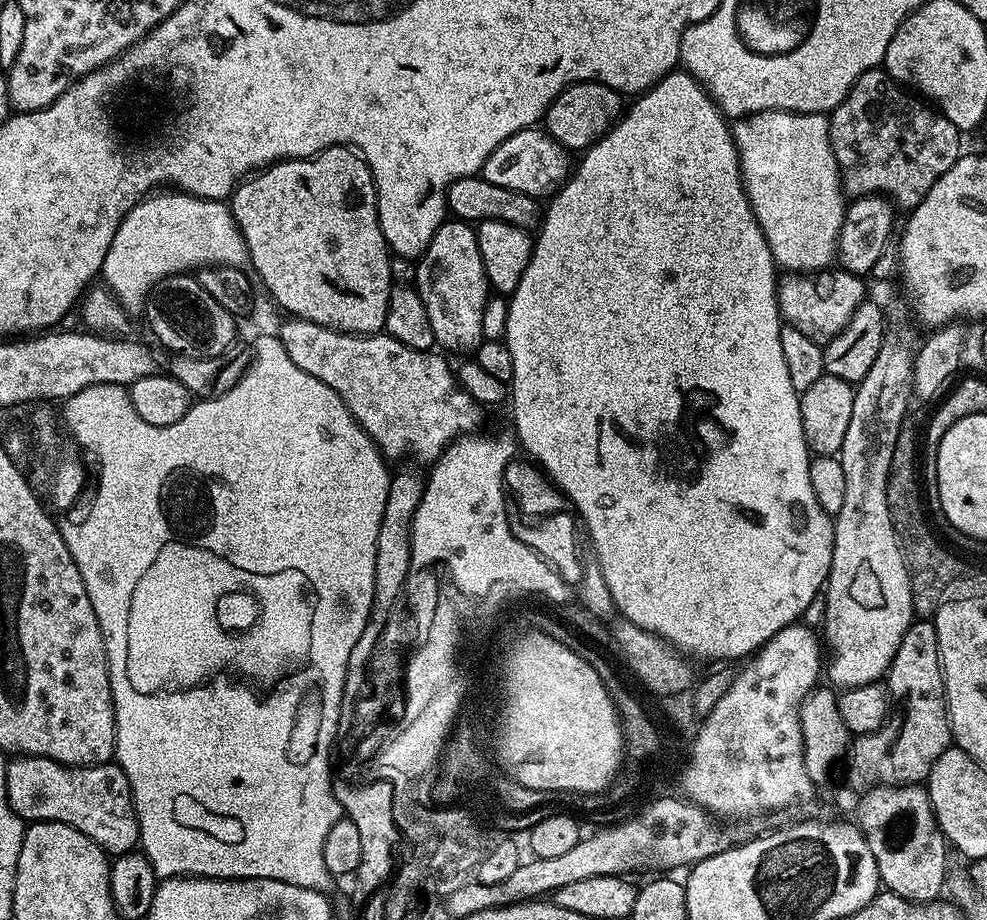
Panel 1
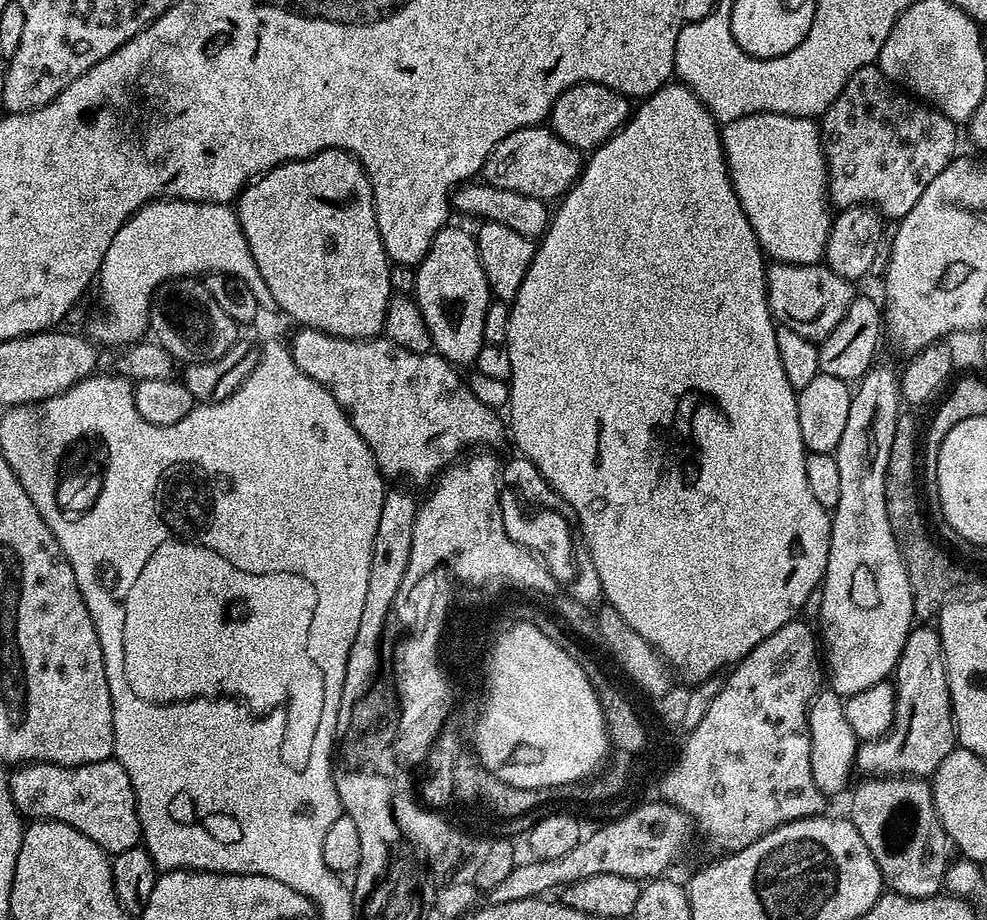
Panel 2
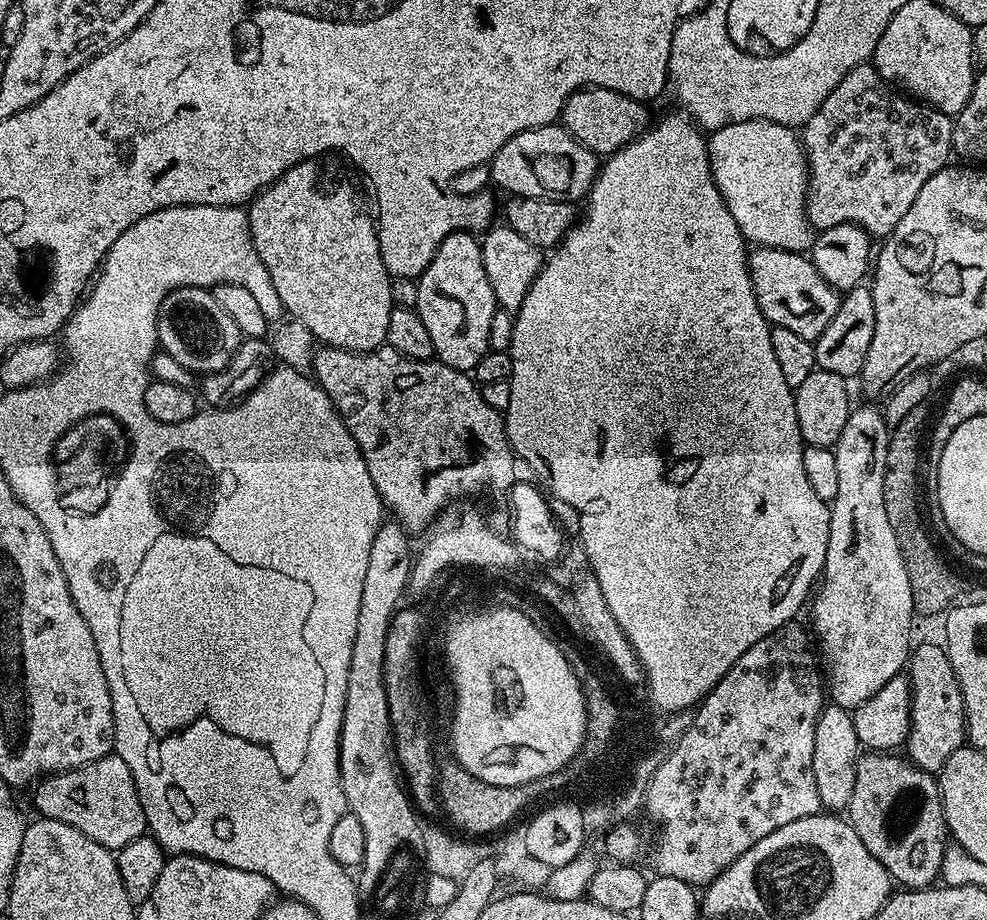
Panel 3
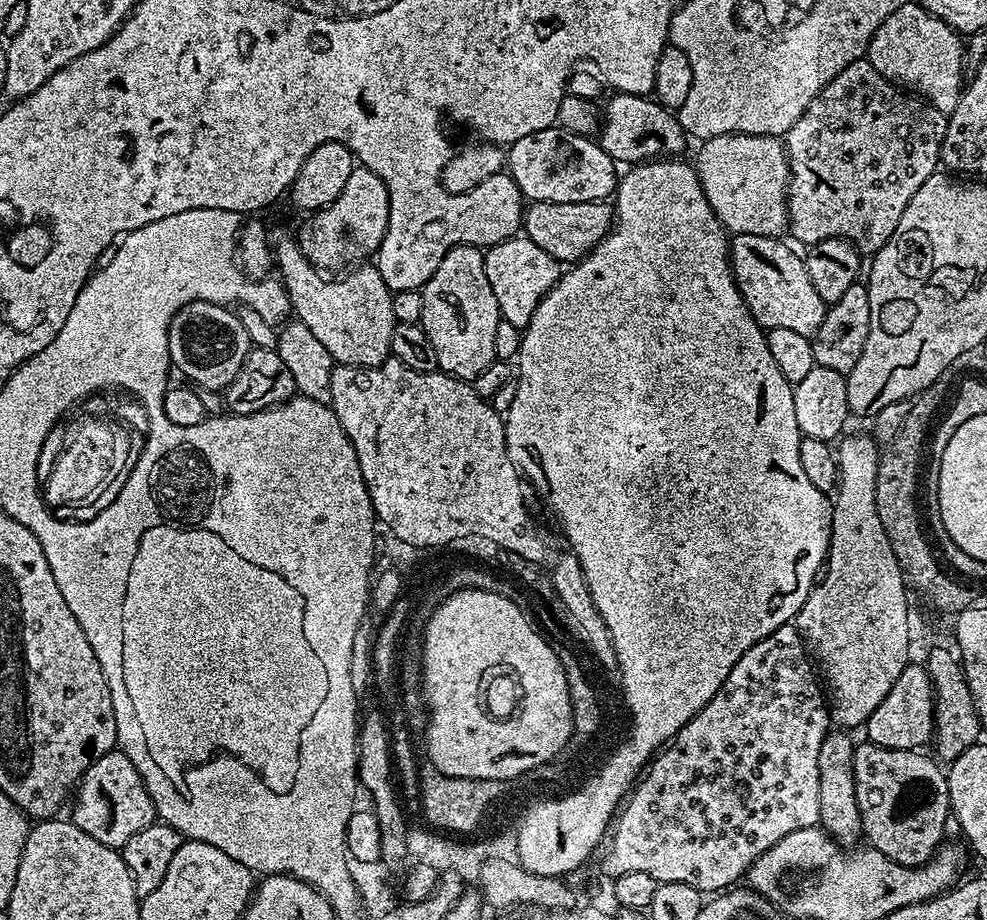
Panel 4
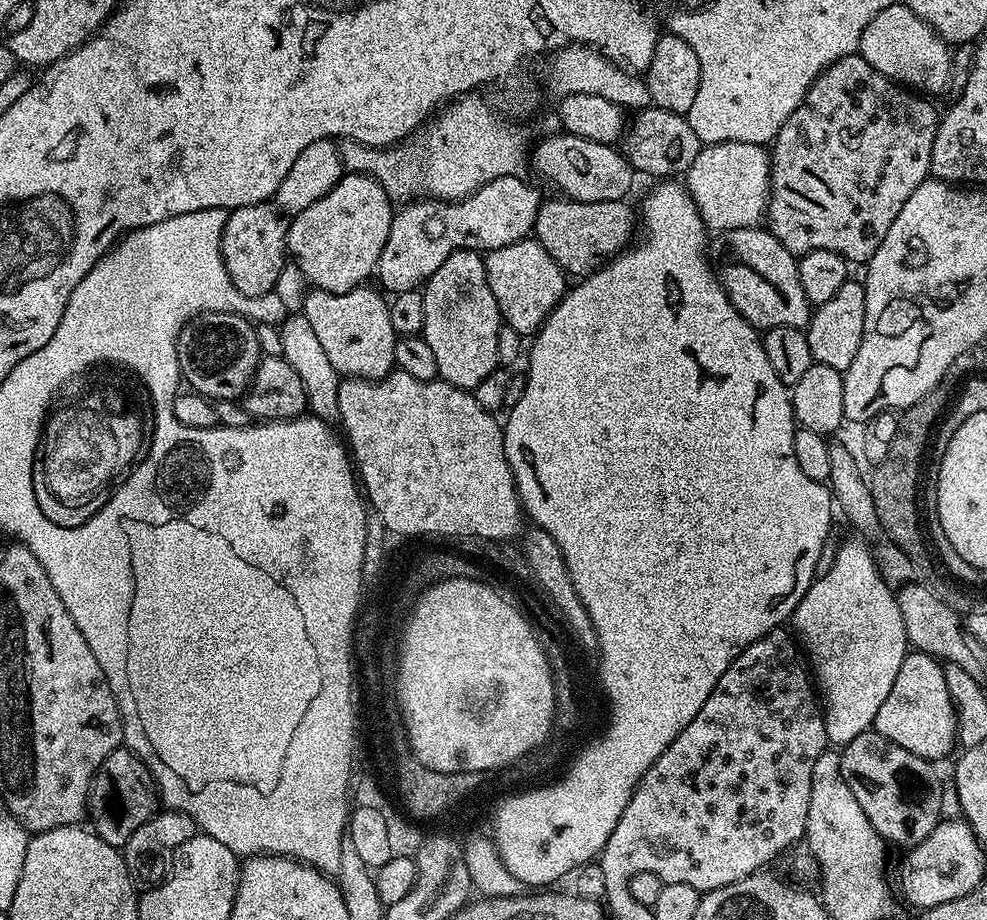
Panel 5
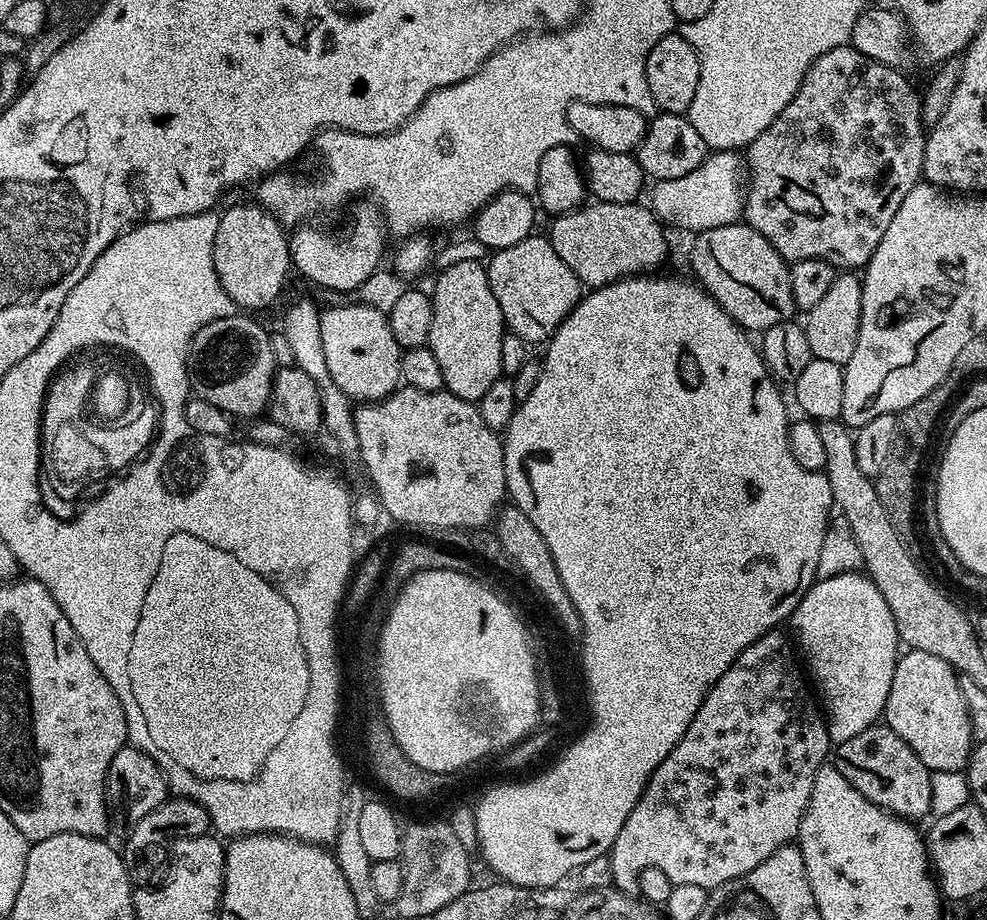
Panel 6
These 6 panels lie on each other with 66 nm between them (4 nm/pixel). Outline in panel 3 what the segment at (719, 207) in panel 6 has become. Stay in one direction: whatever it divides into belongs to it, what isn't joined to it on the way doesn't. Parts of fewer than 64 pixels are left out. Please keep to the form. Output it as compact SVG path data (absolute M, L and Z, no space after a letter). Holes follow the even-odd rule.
M747 120L746 122L736 122L730 126L722 126L716 132L711 133L707 137L707 141L708 161L712 167L712 177L730 210L730 214L734 214L734 222L738 222L738 230L742 230L745 241L749 245L761 248L781 248L787 252L807 253L812 246L814 229L808 221L808 212L804 209L804 204L808 200L808 159L804 157L804 145L797 129L787 128L785 124L770 122L769 120Z

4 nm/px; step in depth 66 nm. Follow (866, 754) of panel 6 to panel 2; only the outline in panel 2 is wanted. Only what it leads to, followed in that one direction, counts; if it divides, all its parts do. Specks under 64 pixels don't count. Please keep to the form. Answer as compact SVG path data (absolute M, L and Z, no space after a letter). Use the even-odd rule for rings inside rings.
M871 777L854 792L848 819L879 866L885 885L904 897L932 897L944 883L950 841L933 804L931 783L917 777Z

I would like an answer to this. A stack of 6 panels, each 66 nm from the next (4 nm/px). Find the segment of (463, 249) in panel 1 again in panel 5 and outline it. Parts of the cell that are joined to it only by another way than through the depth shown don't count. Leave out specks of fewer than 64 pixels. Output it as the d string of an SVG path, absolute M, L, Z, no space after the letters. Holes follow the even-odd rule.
M461 250L450 254L422 288L426 318L422 333L438 361L439 379L474 390L498 367L498 330L502 323L498 302L490 290L484 256Z

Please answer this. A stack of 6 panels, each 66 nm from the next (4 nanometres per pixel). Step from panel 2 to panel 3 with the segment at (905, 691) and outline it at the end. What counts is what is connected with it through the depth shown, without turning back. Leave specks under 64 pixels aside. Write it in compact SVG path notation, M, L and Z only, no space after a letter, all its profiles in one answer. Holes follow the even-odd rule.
M920 644L917 648L915 645L910 656L910 683L912 685L912 724L908 727L906 756L922 770L936 774L946 762L946 758L950 758L950 754L954 754L954 750L965 747L968 735L968 714L964 711L962 690L958 686L954 666L950 666L947 651L941 645L940 648L936 644Z

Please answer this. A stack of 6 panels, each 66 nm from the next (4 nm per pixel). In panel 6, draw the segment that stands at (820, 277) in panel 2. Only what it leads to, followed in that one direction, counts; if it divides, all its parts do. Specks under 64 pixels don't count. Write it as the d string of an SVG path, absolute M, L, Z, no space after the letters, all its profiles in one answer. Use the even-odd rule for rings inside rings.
M737 222L695 233L693 240L696 241L692 244L691 275L699 281L708 295L718 301L722 310L730 314L733 322L749 333L763 334L770 326L778 326L778 322L793 319L797 307L794 290L790 286L792 269L789 261L784 260L782 254L778 254L778 250L774 250L774 246L770 246L770 242L766 242L762 234L758 234L758 230L754 230L746 222Z

